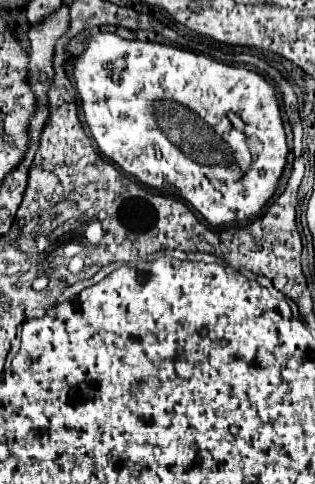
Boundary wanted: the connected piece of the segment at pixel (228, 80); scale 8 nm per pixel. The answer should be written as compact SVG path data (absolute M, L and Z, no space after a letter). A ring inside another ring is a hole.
M99 32L99 34L91 36L85 52L75 60L75 84L77 84L77 92L83 100L85 120L89 124L91 136L95 138L99 150L107 158L111 158L121 170L135 176L141 184L157 190L159 194L165 194L165 196L171 194L175 198L181 198L181 200L189 202L209 224L223 226L223 224L255 218L261 212L261 208L267 204L267 200L275 194L277 182L279 182L281 172L285 168L285 158L287 158L289 149L284 125L281 122L279 104L277 104L277 98L275 98L275 88L261 74L257 74L253 70L247 70L247 68L241 68L241 66L227 66L223 62L217 62L217 60L211 60L208 56L195 53L189 48L185 49L159 42L123 40L117 34ZM117 68L123 68L119 78L117 78Z

